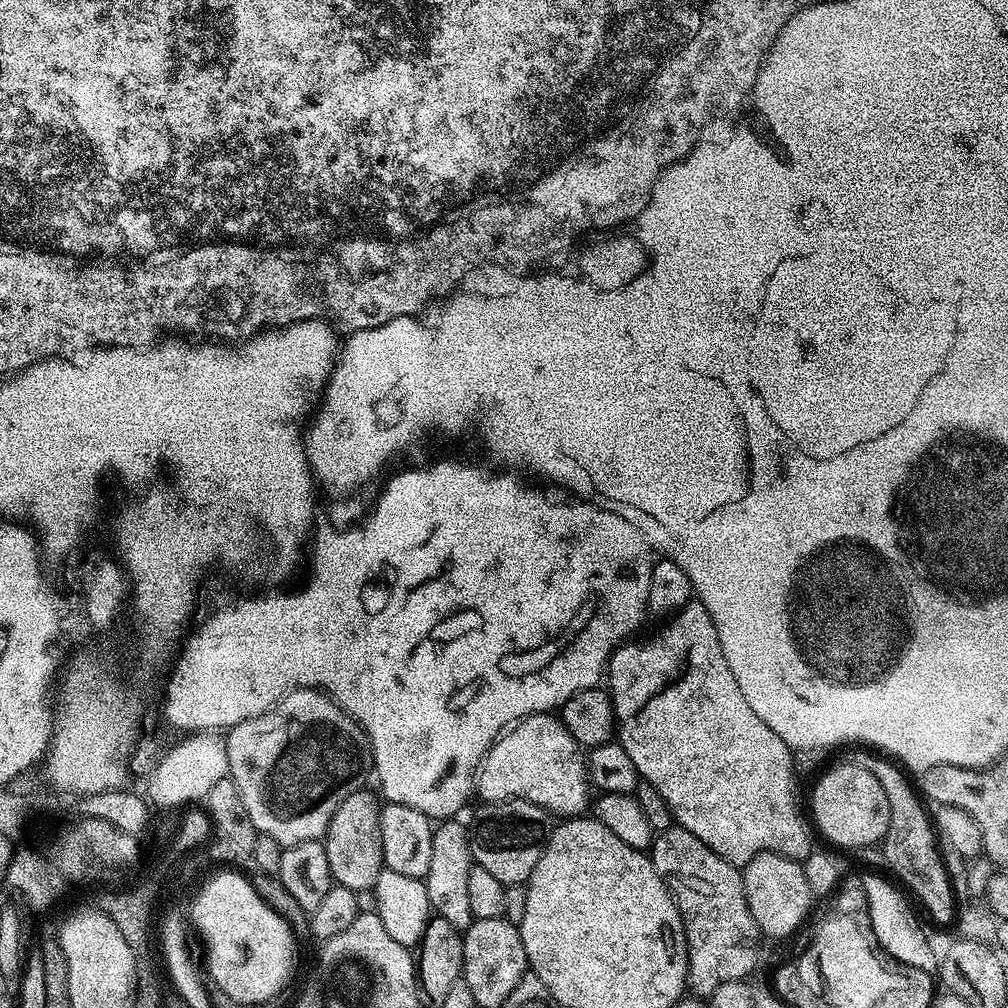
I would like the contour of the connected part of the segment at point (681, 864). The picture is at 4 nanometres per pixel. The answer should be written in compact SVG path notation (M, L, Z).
M673 826L664 832L655 833L650 849L650 859L654 870L668 887L680 917L684 923L684 937L688 943L688 983L697 997L708 998L722 986L722 982L740 980L747 974L748 969L753 969L758 964L756 951L760 948L762 933L757 928L746 902L744 893L744 877L741 869L735 864L726 862L710 846L706 846L690 830Z

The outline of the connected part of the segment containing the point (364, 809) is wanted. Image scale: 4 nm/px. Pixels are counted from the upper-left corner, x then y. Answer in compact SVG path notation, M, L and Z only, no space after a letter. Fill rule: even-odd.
M361 790L342 798L338 810L334 810L330 818L328 831L322 837L333 881L339 887L341 884L342 887L349 888L348 892L352 894L363 888L375 889L378 874L385 869L380 829L382 804L375 791L374 793L368 791Z

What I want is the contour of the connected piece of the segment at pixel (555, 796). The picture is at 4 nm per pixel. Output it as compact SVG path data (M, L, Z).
M536 712L526 716L488 749L474 777L474 792L484 802L525 800L553 817L560 816L556 818L579 817L590 804L588 766L582 745L566 730L559 715Z

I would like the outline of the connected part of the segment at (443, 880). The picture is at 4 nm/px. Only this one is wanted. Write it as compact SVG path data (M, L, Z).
M449 818L447 820L439 821L432 829L432 845L430 846L430 870L428 871L428 875L423 877L424 885L426 886L426 890L428 891L428 897L430 898L430 902L432 903L432 912L435 915L441 916L442 918L446 918L446 922L450 922L450 926L454 926L455 928L461 930L467 930L467 928L472 924L474 919L472 911L470 910L470 902L468 901L468 875L470 875L470 870L473 866L473 859L472 859L472 851L470 850L470 846L468 845L468 829L462 823L459 824L459 819L456 818Z

